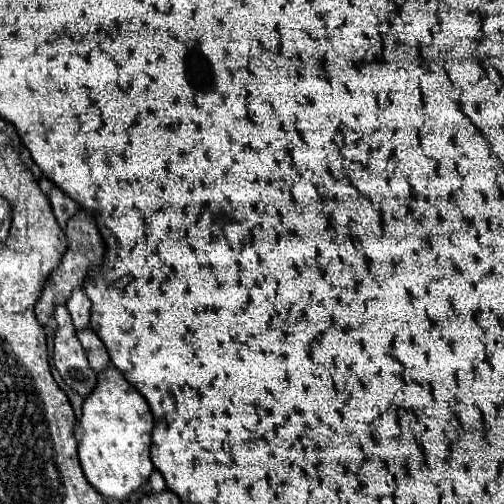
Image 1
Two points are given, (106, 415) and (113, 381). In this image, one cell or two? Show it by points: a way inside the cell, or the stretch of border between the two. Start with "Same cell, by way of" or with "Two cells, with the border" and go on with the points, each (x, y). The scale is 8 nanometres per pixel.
Same cell, by way of (112, 398)

